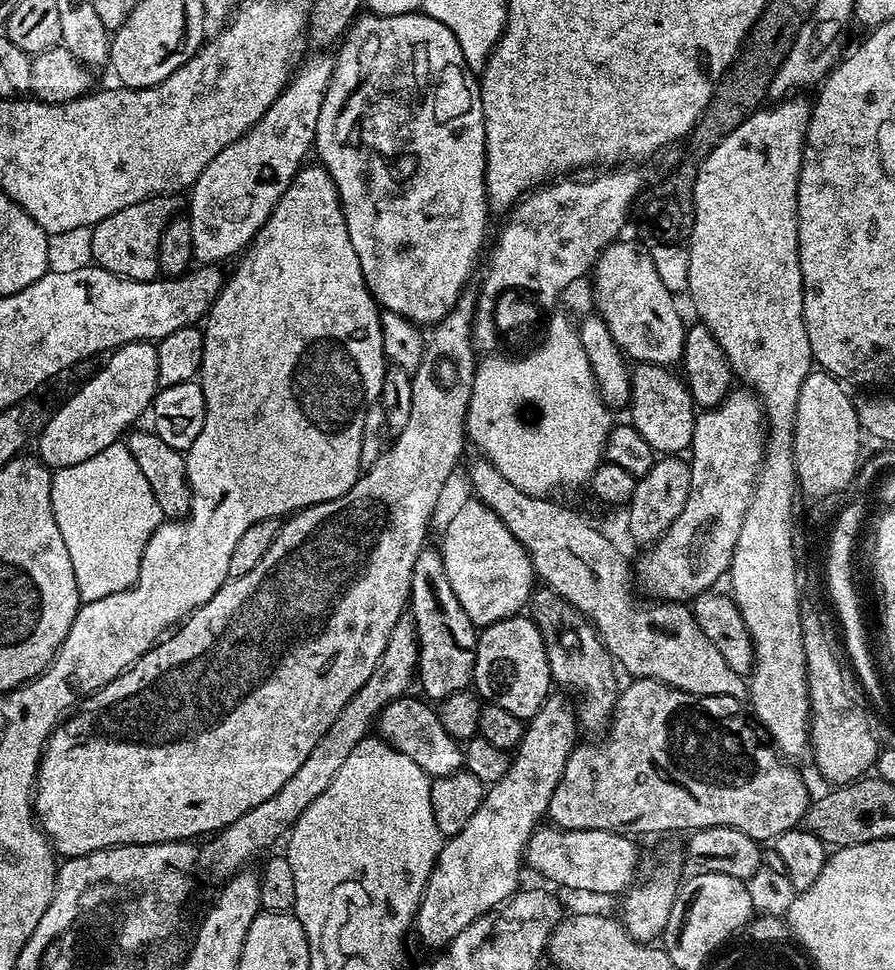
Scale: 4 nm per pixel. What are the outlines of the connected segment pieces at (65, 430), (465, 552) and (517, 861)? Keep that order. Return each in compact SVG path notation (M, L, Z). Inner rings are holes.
M147 340L130 342L115 349L105 360L108 361L104 368L98 369L49 418L40 436L38 451L38 459L49 470L78 466L78 462L86 462L86 458L94 458L94 454L106 450L106 446L117 443L135 425L132 423L151 409L152 399L161 387L156 344Z
M469 498L448 520L444 528L444 541L438 544L442 562L446 566L446 578L450 582L450 590L454 590L454 598L466 610L466 618L476 625L477 629L488 628L494 622L502 622L511 616L521 615L531 601L534 591L534 573L532 563L518 538L506 530L506 522L490 510L481 500Z
M549 695L539 710L526 721L524 736L514 750L504 777L485 791L484 800L478 810L474 810L470 822L466 822L466 826L462 826L458 834L447 837L444 841L444 847L441 848L434 870L424 887L414 921L415 935L420 935L421 942L429 944L435 950L447 948L448 943L458 938L458 934L462 934L466 926L470 926L470 922L510 899L521 887L520 864L522 868L528 840L547 817L550 798L562 778L562 770L566 770L566 762L573 748L578 743L578 721L573 701L567 695L559 695Z

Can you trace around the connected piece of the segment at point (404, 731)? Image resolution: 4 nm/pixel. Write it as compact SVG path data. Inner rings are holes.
M405 694L385 706L378 717L379 739L394 746L394 750L406 754L406 758L418 762L418 766L422 766L422 770L430 778L454 776L464 768L464 750L461 741L447 732L440 721L439 711L431 703L420 700L415 700L412 694Z

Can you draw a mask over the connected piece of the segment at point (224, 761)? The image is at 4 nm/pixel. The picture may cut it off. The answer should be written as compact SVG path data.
M465 294L460 297L454 310L450 310L448 317L431 329L432 336L430 332L424 346L424 361L416 372L411 373L414 399L410 422L406 422L403 430L395 433L396 441L383 449L374 466L362 472L349 492L330 502L302 508L289 515L281 523L285 524L273 538L272 545L261 554L260 561L249 572L242 573L237 580L236 577L229 578L218 590L218 594L210 598L210 602L196 609L171 635L161 639L145 656L141 656L137 664L114 678L114 682L84 697L75 711L56 725L52 737L44 743L44 753L40 755L32 806L36 823L48 837L57 857L81 856L94 850L117 848L119 844L165 844L167 840L188 842L196 838L192 836L207 837L219 832L221 828L242 818L246 810L254 810L254 806L266 802L266 798L278 794L284 783L296 773L298 766L306 762L310 750L318 746L318 738L330 730L334 718L342 714L346 702L350 702L350 698L362 690L366 678L374 674L374 666L378 666L382 650L386 650L386 638L390 638L394 622L398 622L398 618L405 615L409 607L414 562L418 562L418 554L426 547L427 540L424 539L428 536L428 523L464 452L470 394L478 363L478 353L472 343L472 319L475 313L476 296Z

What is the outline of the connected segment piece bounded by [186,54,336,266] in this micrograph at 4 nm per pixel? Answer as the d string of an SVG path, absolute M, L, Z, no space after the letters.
M335 55L317 56L320 57L293 75L259 122L242 138L221 150L192 183L192 201L186 215L190 234L194 234L192 258L197 265L220 266L231 256L239 257L268 221L274 206L309 159L308 152L310 156L316 143L318 114L322 114L322 102L336 65Z

